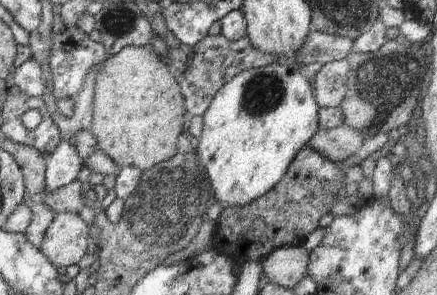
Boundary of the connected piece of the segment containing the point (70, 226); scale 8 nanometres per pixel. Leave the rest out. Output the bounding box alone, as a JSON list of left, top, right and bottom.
[39,212,89,273]

